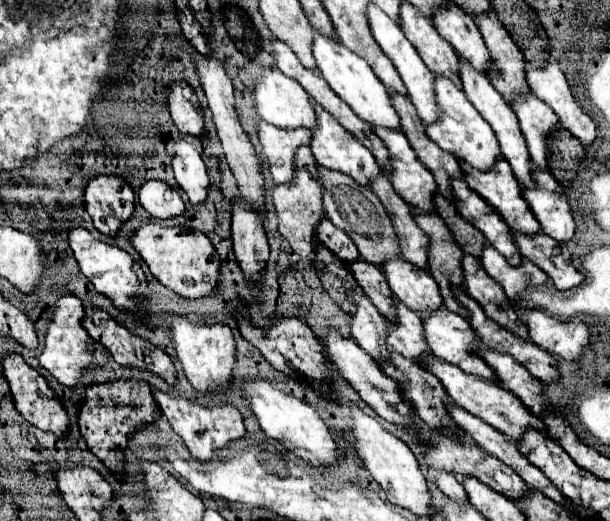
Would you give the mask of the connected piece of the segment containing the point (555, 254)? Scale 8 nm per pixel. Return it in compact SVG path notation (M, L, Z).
M514 232L514 244L526 260L534 262L552 278L558 290L574 288L584 280L584 274L576 272L572 266L570 252L564 242L556 242L542 232L536 232L532 236Z

